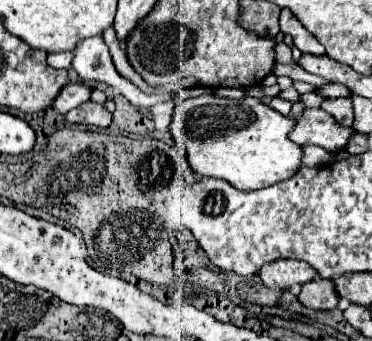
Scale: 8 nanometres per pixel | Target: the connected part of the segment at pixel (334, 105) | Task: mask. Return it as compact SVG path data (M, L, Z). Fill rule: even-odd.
M328 98L320 104L320 108L326 110L340 126L352 126L352 122L354 122L350 98Z

